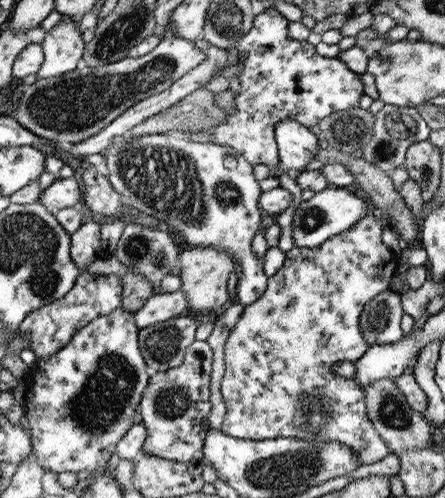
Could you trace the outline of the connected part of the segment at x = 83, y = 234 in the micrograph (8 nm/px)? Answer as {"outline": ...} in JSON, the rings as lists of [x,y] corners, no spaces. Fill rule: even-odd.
{"outline":[[[89,220],[70,234],[69,258],[79,270],[85,271],[99,256],[99,221]]]}

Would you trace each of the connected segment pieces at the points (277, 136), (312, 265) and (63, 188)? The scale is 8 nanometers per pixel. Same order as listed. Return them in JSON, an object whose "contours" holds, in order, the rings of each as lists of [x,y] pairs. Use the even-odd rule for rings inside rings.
{"contours":[[[[281,119],[273,129],[274,141],[278,151],[278,172],[289,169],[305,171],[305,167],[313,159],[320,148],[317,136],[307,127],[294,120]]],[[[363,195],[364,204],[369,206],[366,213],[350,227],[347,227],[339,234],[325,239],[322,243],[319,243],[314,247],[292,247],[290,250],[284,252],[285,260],[281,265],[281,268],[268,276],[265,292],[261,294],[255,302],[244,306],[241,314],[238,316],[235,324],[229,329],[229,334],[225,340],[223,346],[223,362],[224,372],[219,384],[219,390],[223,398],[225,414],[218,428],[225,436],[231,438],[242,438],[243,440],[265,440],[272,438],[287,438],[295,437],[298,439],[305,439],[310,443],[318,442],[324,443],[329,441],[337,441],[350,446],[352,451],[358,454],[360,464],[371,464],[378,460],[384,459],[390,450],[387,448],[385,442],[379,438],[379,435],[375,432],[372,424],[366,415],[365,403],[364,403],[364,391],[354,378],[340,378],[335,376],[331,371],[331,365],[339,360],[349,360],[355,362],[365,352],[368,344],[363,340],[361,332],[359,332],[358,318],[363,305],[367,304],[375,294],[384,292],[389,286],[389,280],[393,276],[395,262],[395,256],[389,251],[380,241],[381,230],[383,226],[380,221],[373,217],[372,209],[375,208],[371,204],[371,200],[368,196]]],[[[55,178],[44,191],[38,194],[37,201],[44,207],[55,206],[55,210],[61,210],[69,206],[80,205],[81,196],[77,178]]]]}

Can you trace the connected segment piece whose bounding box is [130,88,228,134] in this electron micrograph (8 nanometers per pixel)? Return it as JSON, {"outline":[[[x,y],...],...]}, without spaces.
{"outline":[[[205,88],[195,90],[177,104],[145,117],[130,130],[135,134],[165,133],[168,130],[205,130],[221,124],[227,113],[213,102],[214,94]]]}

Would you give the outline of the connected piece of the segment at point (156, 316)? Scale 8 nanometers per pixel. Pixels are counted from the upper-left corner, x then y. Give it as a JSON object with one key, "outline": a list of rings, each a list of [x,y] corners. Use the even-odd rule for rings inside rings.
{"outline":[[[180,289],[171,293],[155,293],[132,317],[135,326],[139,329],[163,322],[173,317],[186,313],[187,302]]]}

